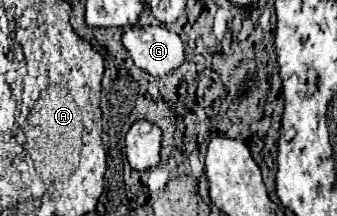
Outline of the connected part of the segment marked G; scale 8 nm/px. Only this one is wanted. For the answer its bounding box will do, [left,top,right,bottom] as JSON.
[122,26,184,76]

